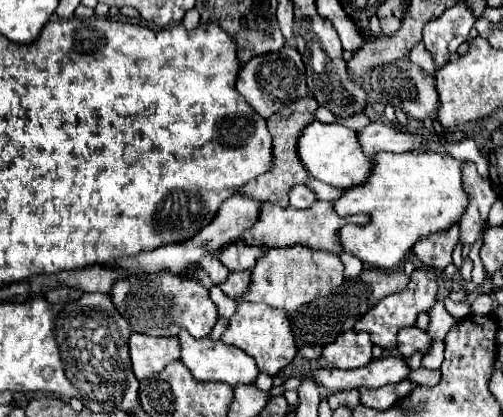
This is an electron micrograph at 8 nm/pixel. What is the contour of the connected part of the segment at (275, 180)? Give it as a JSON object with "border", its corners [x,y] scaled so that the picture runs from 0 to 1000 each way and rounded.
{"border":[[[608,230],[592,245],[584,245],[581,254],[565,254],[565,264],[553,264],[549,273],[541,273],[541,283],[529,288],[533,312],[541,321],[545,398],[541,398],[541,408],[533,408],[517,427],[505,427],[505,436],[477,446],[477,456],[469,456],[473,465],[481,465],[489,475],[509,475],[509,484],[541,484],[541,489],[557,489],[565,499],[573,494],[573,451],[584,441],[604,441],[612,427],[612,412],[604,408],[604,398],[596,393],[596,379],[588,374],[588,331],[596,326],[596,312],[604,302],[624,293],[620,273],[628,259],[632,259],[632,245],[620,230]]]}

